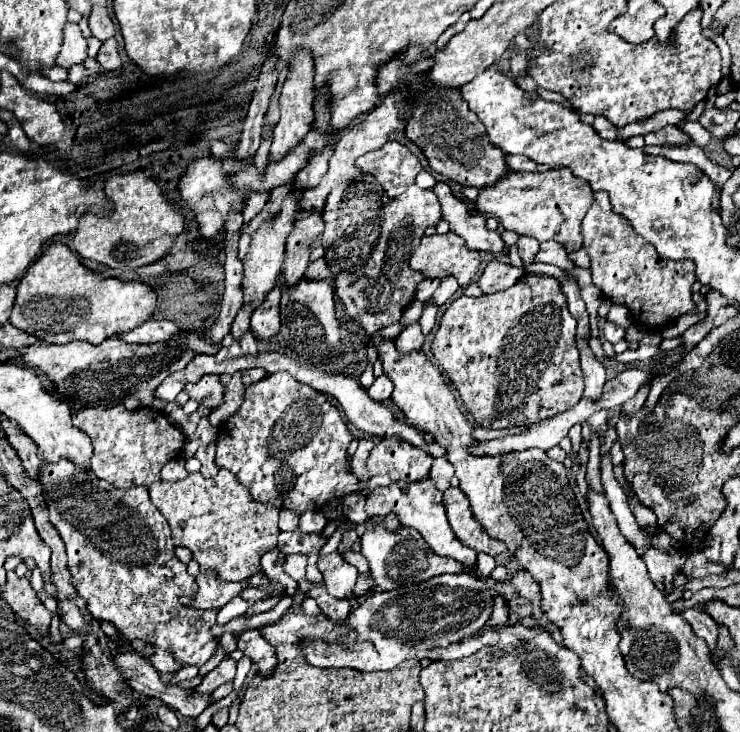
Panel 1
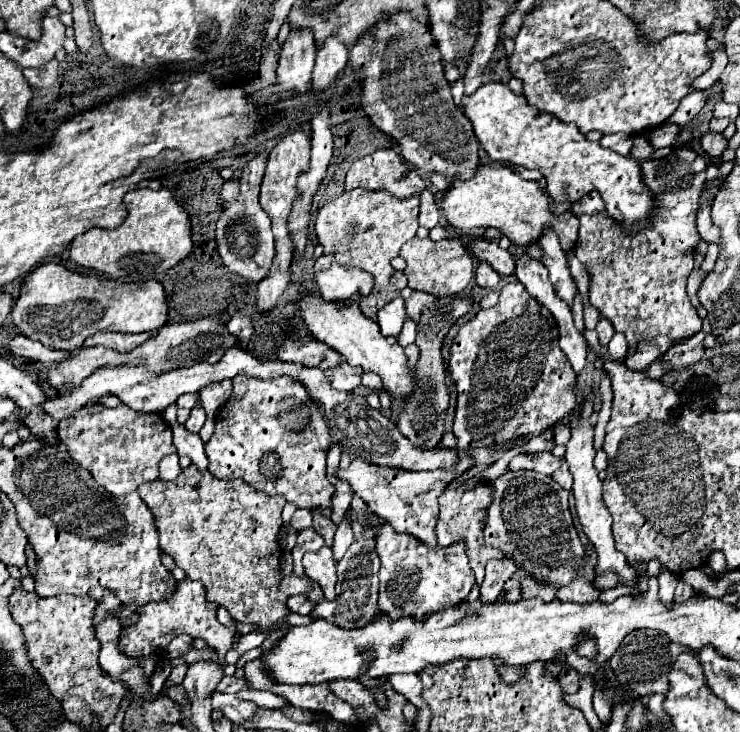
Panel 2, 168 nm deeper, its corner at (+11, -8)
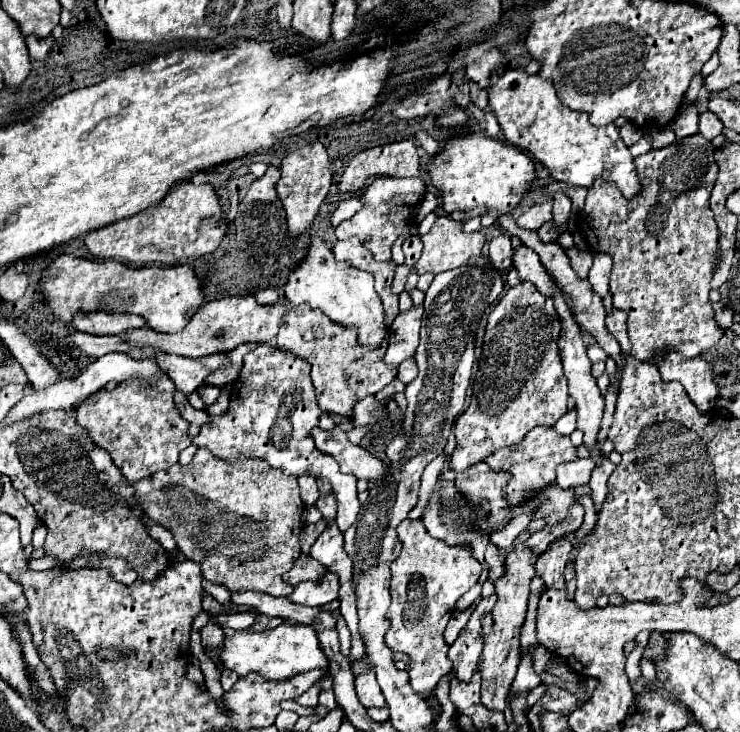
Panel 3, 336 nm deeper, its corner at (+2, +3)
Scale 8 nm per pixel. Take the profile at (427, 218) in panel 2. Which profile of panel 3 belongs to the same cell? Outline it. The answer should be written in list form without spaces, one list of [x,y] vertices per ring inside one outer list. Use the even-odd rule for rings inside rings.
[[[427,193],[427,195],[423,197],[423,201],[421,201],[421,205],[419,205],[419,215],[417,215],[417,221],[425,219],[431,211],[435,211],[437,203],[439,203],[439,197],[437,197],[435,193]]]

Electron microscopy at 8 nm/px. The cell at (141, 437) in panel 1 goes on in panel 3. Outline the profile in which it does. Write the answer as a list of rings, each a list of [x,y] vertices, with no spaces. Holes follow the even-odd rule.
[[[169,377],[157,381],[153,389],[137,389],[137,385],[117,385],[113,391],[101,389],[75,407],[75,419],[89,433],[91,441],[111,455],[125,479],[135,483],[175,465],[179,451],[191,445],[187,437],[189,423],[179,415],[173,391],[175,383]]]

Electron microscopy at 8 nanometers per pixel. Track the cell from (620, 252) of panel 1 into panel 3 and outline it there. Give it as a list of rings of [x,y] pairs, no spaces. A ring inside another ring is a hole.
[[[701,133],[683,137],[667,147],[651,149],[635,161],[643,165],[641,197],[625,199],[615,185],[595,179],[587,191],[581,223],[585,239],[591,241],[593,253],[609,253],[613,257],[611,295],[613,307],[623,309],[627,317],[627,333],[631,341],[631,355],[645,363],[663,361],[669,351],[695,359],[705,349],[713,347],[723,331],[713,321],[713,307],[709,303],[709,281],[717,257],[717,223],[709,209],[709,193],[717,179],[717,163],[713,159],[715,147],[701,137]]]

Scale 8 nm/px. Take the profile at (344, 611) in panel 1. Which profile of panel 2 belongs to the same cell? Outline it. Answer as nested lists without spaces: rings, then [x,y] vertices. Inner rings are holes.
[[[288,574],[282,578],[280,582],[280,590],[286,592],[288,596],[294,596],[294,594],[306,594],[314,604],[322,602],[322,588],[310,580],[308,576],[296,576],[296,574]]]

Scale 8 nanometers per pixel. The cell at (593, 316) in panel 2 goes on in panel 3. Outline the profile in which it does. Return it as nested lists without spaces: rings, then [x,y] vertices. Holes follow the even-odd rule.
[[[599,253],[593,259],[593,267],[589,271],[589,283],[595,293],[601,297],[609,295],[609,273],[611,273],[611,257],[607,253]]]

